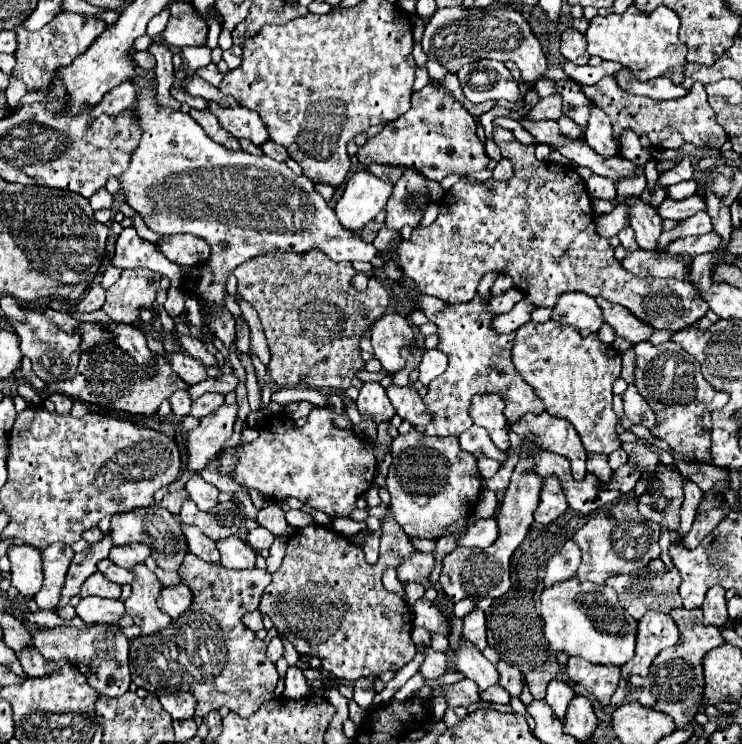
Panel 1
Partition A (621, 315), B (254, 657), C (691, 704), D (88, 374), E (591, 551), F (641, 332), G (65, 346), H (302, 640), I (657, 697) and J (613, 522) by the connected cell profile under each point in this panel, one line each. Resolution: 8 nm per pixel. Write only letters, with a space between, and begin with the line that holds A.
A F
B
C I
D
E J
G
H

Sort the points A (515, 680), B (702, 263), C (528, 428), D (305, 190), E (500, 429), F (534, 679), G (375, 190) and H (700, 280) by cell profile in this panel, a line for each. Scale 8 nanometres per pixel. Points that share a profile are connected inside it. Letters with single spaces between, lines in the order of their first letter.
A
B H
C
D
E
F
G

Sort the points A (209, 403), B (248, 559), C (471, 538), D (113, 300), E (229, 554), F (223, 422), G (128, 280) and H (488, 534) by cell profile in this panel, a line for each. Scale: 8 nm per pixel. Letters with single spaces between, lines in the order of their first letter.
A
B E
C H
D G
F

